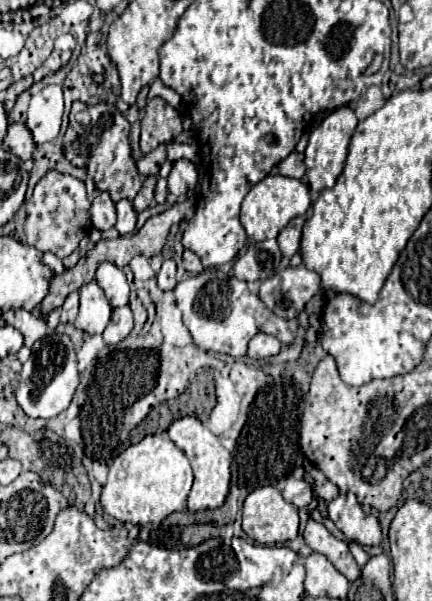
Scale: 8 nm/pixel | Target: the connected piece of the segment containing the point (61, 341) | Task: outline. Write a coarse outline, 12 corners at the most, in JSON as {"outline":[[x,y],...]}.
{"outline":[[70,337],[38,339],[16,399],[34,419],[68,409],[78,367]]}

